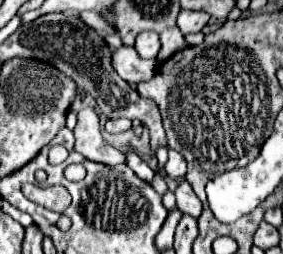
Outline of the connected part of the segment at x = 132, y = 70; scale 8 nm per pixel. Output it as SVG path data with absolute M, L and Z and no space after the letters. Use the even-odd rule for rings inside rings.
M119 47L113 53L113 67L125 81L129 81L129 85L137 85L155 77L157 61L141 59L139 53L135 53L135 47Z

